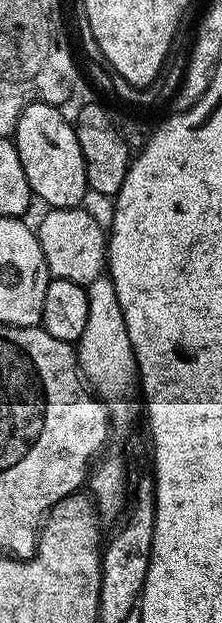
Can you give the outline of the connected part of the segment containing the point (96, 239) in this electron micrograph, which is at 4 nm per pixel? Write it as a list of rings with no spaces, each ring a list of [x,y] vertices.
[[[85,208],[51,209],[38,229],[38,241],[44,252],[46,268],[57,280],[72,281],[83,286],[103,275],[108,252],[105,229]]]

